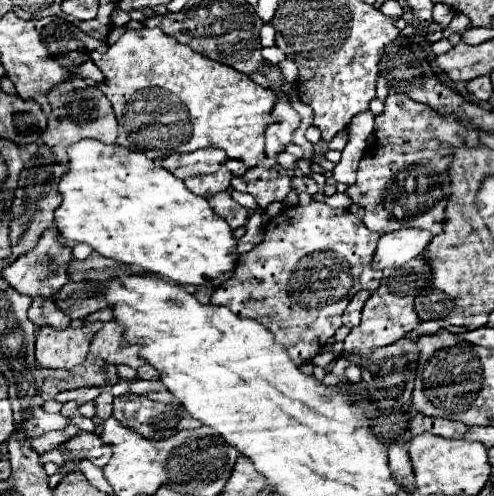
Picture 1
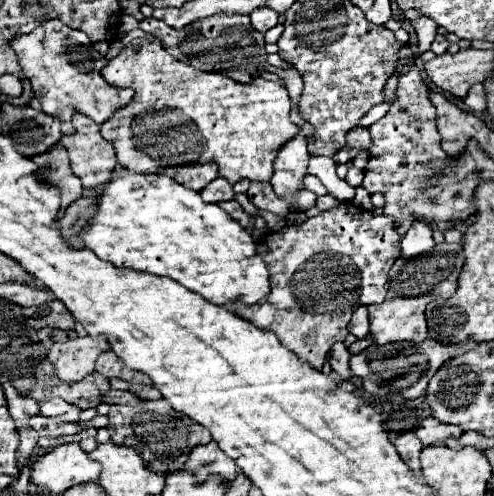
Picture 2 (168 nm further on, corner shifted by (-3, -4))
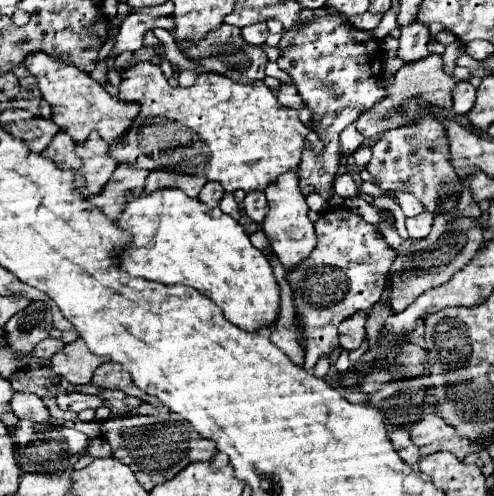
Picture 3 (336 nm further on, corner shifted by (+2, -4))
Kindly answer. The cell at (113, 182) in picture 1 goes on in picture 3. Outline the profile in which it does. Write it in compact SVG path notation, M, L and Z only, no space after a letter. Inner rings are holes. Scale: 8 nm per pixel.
M162 188L152 194L124 194L124 210L118 218L118 226L132 236L126 248L116 252L118 268L130 276L140 276L146 280L162 282L162 284L186 284L196 288L200 294L208 296L214 304L218 304L224 316L240 326L242 330L260 330L268 328L280 312L280 290L278 282L272 274L272 266L266 256L252 246L244 228L220 208L208 208L198 198L190 198L180 188Z

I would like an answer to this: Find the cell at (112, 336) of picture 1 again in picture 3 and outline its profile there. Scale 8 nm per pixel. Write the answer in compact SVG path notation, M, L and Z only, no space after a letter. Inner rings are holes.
M116 362L100 364L100 366L96 368L94 376L92 376L92 384L94 384L94 386L100 386L100 388L110 388L110 390L118 388L118 390L122 390L122 392L126 392L126 394L130 394L130 396L138 396L140 400L150 402L150 404L154 404L154 406L160 404L158 398L154 398L154 396L142 392L140 388L136 388L134 382L130 380L128 372L122 368L122 364L116 364Z

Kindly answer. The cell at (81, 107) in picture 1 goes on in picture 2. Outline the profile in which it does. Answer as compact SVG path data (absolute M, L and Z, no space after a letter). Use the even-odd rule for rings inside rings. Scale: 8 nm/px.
M83 114L73 116L73 126L77 132L59 140L69 152L73 172L81 178L85 188L105 184L117 166L113 144L103 140L99 124Z

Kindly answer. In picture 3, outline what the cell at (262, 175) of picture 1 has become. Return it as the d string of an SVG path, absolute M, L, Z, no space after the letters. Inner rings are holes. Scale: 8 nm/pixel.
M248 192L244 198L244 210L254 222L262 222L268 214L268 202L264 192Z

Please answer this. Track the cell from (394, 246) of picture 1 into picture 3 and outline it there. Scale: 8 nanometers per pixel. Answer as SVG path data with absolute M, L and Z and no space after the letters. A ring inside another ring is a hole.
M422 212L418 216L406 218L406 228L408 228L410 238L424 238L424 236L428 236L432 220L434 220L434 214L430 214L430 212Z

